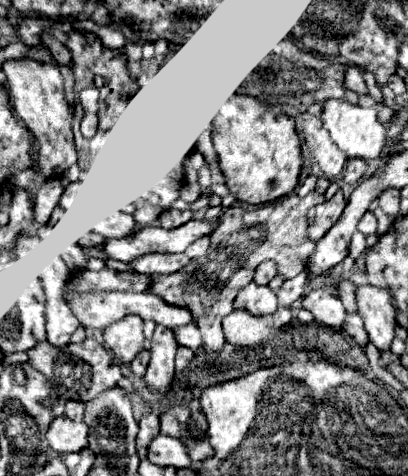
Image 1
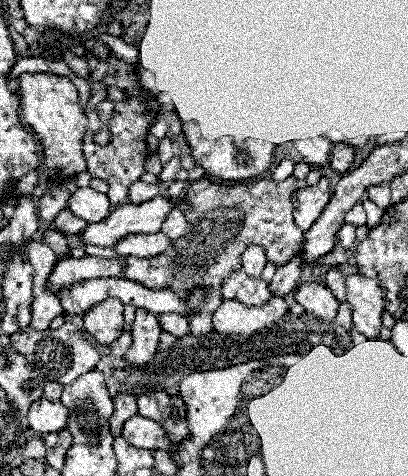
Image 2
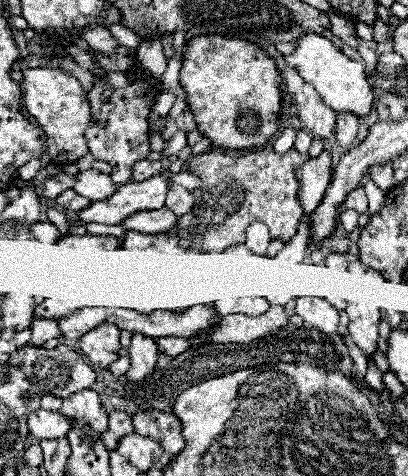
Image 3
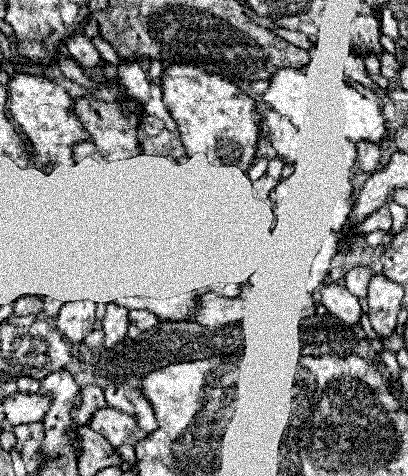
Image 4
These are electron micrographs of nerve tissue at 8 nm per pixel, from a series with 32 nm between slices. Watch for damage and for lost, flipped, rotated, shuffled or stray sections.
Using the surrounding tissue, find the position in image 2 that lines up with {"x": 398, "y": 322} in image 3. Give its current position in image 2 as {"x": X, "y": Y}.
{"x": 400, "y": 309}

